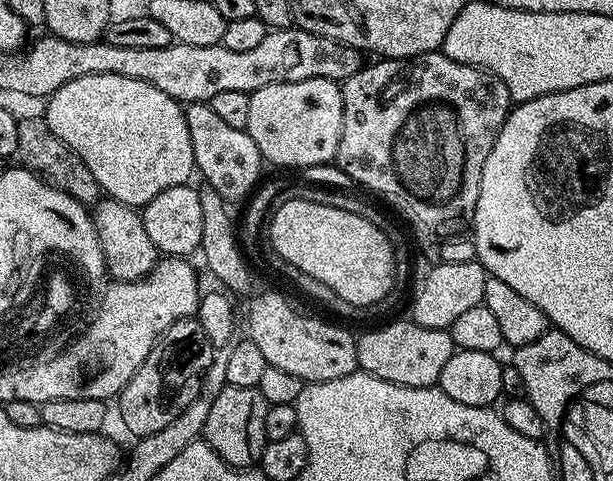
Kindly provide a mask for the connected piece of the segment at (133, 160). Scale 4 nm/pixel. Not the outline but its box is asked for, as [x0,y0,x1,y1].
[45,73,195,207]

